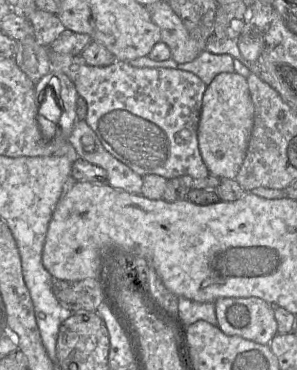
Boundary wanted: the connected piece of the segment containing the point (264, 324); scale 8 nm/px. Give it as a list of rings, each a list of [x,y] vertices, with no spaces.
[[[221,297],[214,301],[218,327],[228,336],[241,336],[269,345],[278,334],[270,304],[258,297]]]

